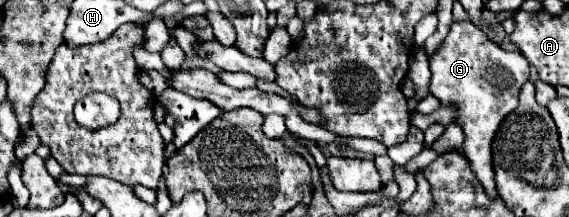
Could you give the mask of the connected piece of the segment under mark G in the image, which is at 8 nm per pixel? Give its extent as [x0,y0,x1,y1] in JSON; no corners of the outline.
[429,20,529,194]

